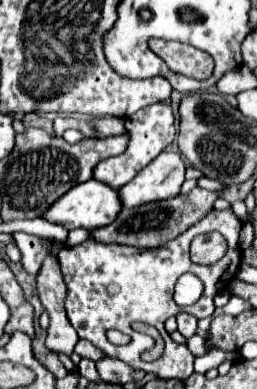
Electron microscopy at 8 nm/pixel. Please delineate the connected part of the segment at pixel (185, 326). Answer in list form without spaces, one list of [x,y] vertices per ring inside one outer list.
[[[180,312],[176,316],[178,320],[178,332],[184,336],[184,338],[190,338],[196,334],[196,326],[198,326],[198,318],[192,316],[192,314],[186,314],[186,312]]]

